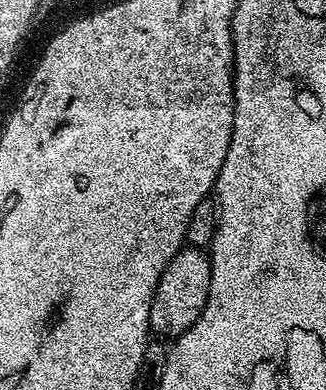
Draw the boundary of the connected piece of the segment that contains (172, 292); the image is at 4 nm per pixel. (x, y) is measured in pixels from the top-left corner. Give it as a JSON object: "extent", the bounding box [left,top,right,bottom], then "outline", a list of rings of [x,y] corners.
{"extent":[150,246,211,337],"outline":[[[183,246],[182,250],[176,253],[176,257],[172,257],[172,261],[168,261],[168,269],[164,269],[164,273],[156,285],[156,293],[152,297],[150,306],[151,332],[158,337],[183,335],[194,324],[196,317],[200,317],[200,313],[208,301],[211,277],[209,254],[201,247]]]}

